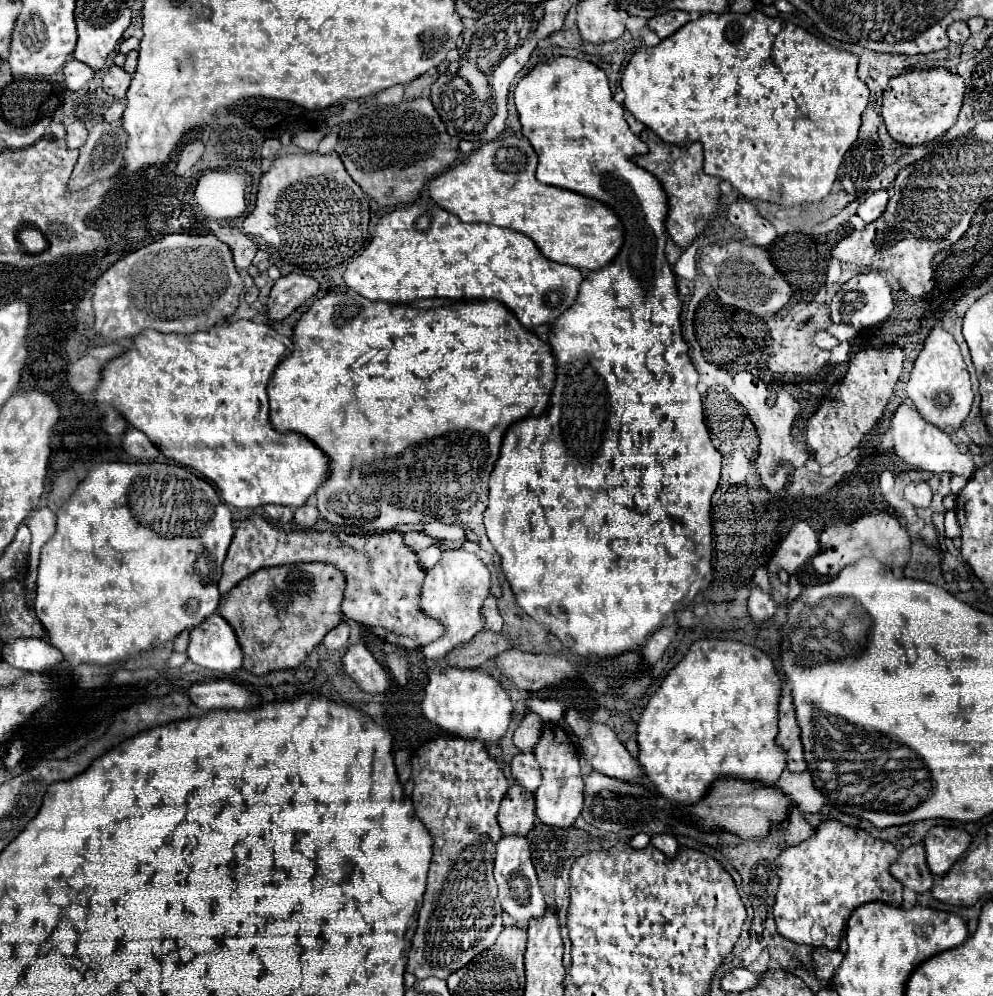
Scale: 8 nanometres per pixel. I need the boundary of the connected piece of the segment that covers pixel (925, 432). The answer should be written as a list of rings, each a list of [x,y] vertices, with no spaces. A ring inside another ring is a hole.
[[[903,403],[897,409],[897,413],[893,415],[891,433],[893,433],[893,441],[895,441],[895,453],[913,469],[923,469],[923,471],[931,471],[931,473],[955,473],[965,479],[969,479],[975,471],[973,461],[969,461],[967,455],[959,453],[959,449],[955,447],[951,437],[945,431],[941,431],[939,427],[927,423],[909,403]],[[915,465],[919,465],[919,467],[915,467]]]

